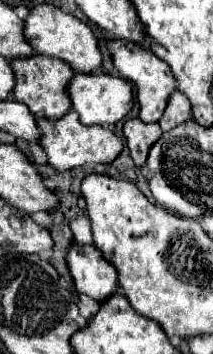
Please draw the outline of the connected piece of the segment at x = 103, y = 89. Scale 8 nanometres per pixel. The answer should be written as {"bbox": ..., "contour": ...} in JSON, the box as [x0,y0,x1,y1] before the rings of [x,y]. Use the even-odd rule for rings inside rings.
{"bbox":[67,74,133,124],"contour":[[[75,74],[75,78],[71,80],[69,88],[67,88],[71,102],[73,102],[73,110],[79,112],[81,124],[117,124],[121,118],[125,118],[131,108],[133,108],[133,86],[129,80],[125,78],[117,78],[117,76],[109,76],[109,74]]]}

